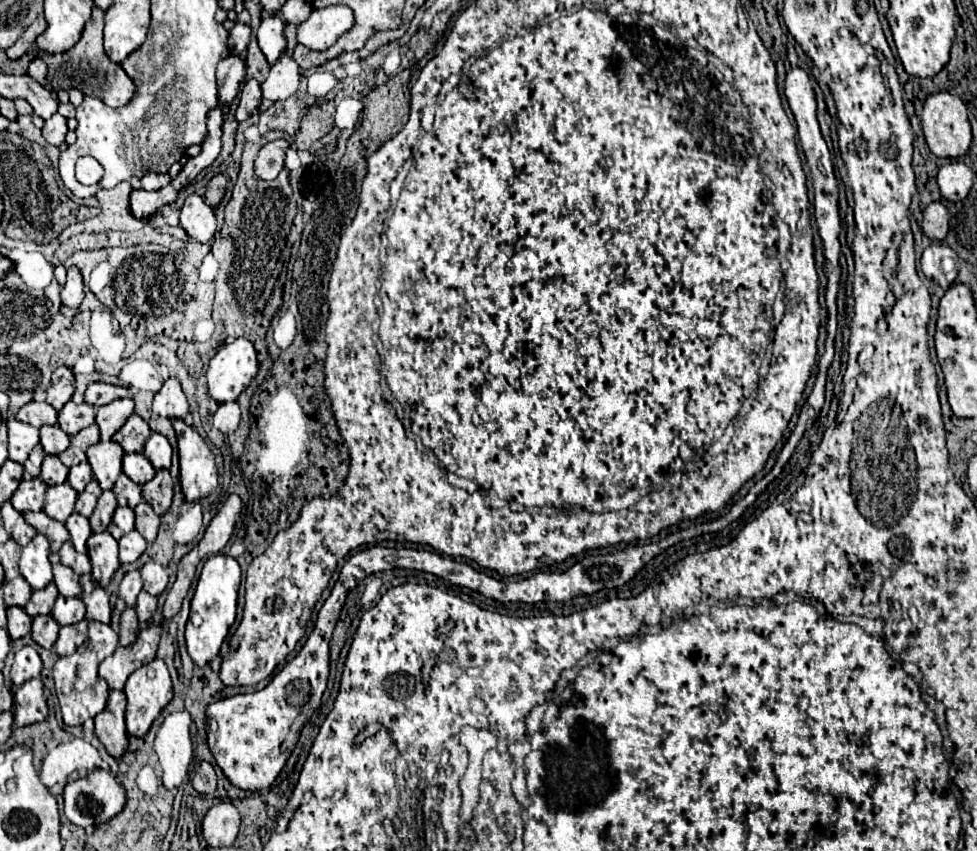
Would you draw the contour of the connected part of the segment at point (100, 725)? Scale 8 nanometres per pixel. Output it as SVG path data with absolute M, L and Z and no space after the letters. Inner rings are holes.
M110 691L108 705L94 717L96 735L112 757L122 757L128 751L128 731L124 723L126 695L124 691Z

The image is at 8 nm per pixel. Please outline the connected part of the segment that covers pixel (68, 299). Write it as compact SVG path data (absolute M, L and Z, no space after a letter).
M70 267L68 269L68 281L60 293L62 303L68 307L78 307L84 299L84 283L82 283L82 275L78 271L78 267Z

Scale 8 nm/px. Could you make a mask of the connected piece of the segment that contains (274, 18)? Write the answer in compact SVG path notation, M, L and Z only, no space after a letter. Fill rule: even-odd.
M264 15L256 35L258 35L260 49L268 59L268 65L274 65L280 59L280 55L286 51L284 23L280 15Z

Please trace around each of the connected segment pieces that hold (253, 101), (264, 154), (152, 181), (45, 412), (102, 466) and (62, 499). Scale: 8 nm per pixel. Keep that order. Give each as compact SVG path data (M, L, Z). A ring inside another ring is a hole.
M256 79L246 81L246 85L242 87L242 93L240 93L240 103L238 103L238 109L236 109L236 119L238 121L248 119L250 113L260 107L260 103L262 103L260 83Z
M276 139L266 143L260 153L258 159L254 163L256 175L260 179L276 179L278 173L284 169L284 157L286 157L286 149L288 149L288 141L286 139Z
M150 173L150 175L144 175L140 181L142 181L142 189L158 191L158 189L166 187L172 179L170 179L170 175L154 175L154 173Z
M30 401L26 403L18 413L16 413L18 421L30 423L34 427L42 427L42 425L54 425L56 423L56 409L48 403L36 403Z
M100 441L88 447L86 457L88 463L92 465L94 477L100 483L100 487L112 489L118 475L122 473L122 457L124 457L122 447L114 441Z
M60 483L60 485L48 487L46 501L44 501L44 513L56 521L66 521L74 511L76 497L78 497L78 493L70 487L70 483Z

